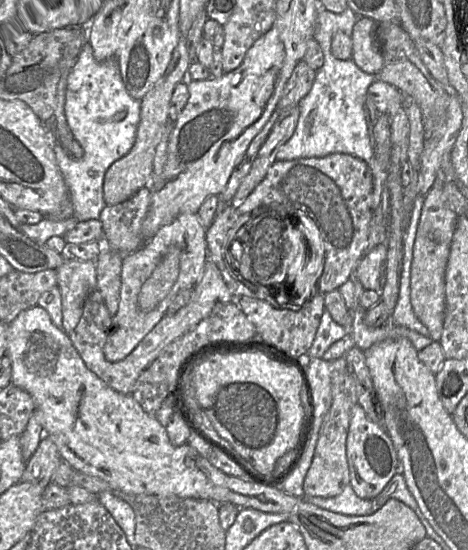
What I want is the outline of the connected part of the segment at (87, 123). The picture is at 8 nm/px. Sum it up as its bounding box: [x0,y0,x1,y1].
[20,41,141,244]

